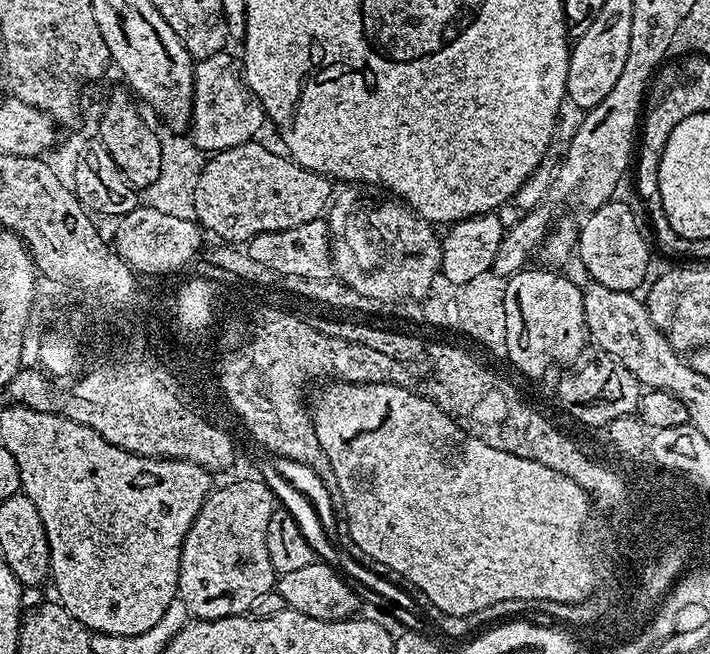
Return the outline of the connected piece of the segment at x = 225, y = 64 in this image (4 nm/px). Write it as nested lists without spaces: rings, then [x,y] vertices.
[[[225,50],[205,60],[195,61],[194,94],[190,140],[205,154],[225,152],[228,148],[255,141],[260,127],[266,124],[264,107],[248,89],[239,59]]]

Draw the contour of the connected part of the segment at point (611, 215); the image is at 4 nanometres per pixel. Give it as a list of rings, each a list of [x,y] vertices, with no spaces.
[[[613,198],[600,208],[591,209],[587,216],[588,221],[579,227],[578,260],[580,256],[595,283],[610,290],[636,292],[639,284],[649,279],[648,244],[640,233],[640,224],[631,206],[623,204],[620,198]]]

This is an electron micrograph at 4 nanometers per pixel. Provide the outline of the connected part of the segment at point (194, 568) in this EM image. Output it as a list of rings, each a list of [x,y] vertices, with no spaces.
[[[259,478],[236,480],[225,488],[209,492],[198,510],[194,522],[184,539],[178,574],[178,597],[185,603],[189,617],[213,620],[227,616],[251,613],[254,602],[261,594],[273,591],[278,579],[274,566],[270,566],[270,553],[266,551],[266,526],[270,514],[278,507],[271,490]]]

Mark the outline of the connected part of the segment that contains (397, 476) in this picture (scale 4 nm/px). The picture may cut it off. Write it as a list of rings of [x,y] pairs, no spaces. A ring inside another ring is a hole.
[[[332,382],[316,396],[316,412],[311,413],[311,423],[318,436],[322,450],[334,468],[338,478],[338,487],[342,490],[346,504],[346,518],[349,522],[350,538],[365,551],[367,559],[375,562],[388,572],[398,571],[410,582],[422,588],[426,598],[430,598],[439,610],[450,615],[474,614],[494,602],[507,599],[534,598],[549,599],[558,603],[578,603],[584,600],[595,588],[595,570],[593,557],[588,557],[583,526],[589,523],[588,504],[590,497],[574,478],[542,466],[530,458],[518,458],[518,454],[506,454],[506,450],[494,450],[466,430],[462,430],[443,412],[433,400],[411,388],[384,384],[354,384]]]

